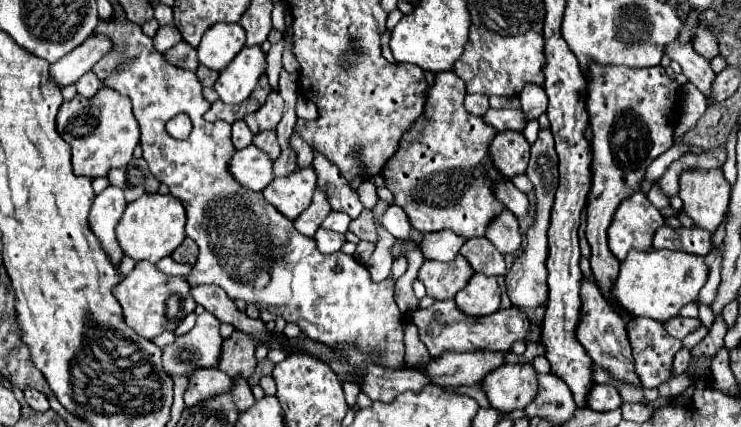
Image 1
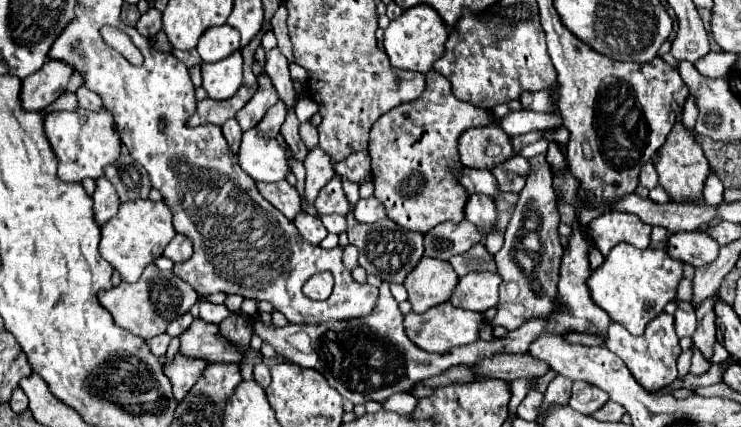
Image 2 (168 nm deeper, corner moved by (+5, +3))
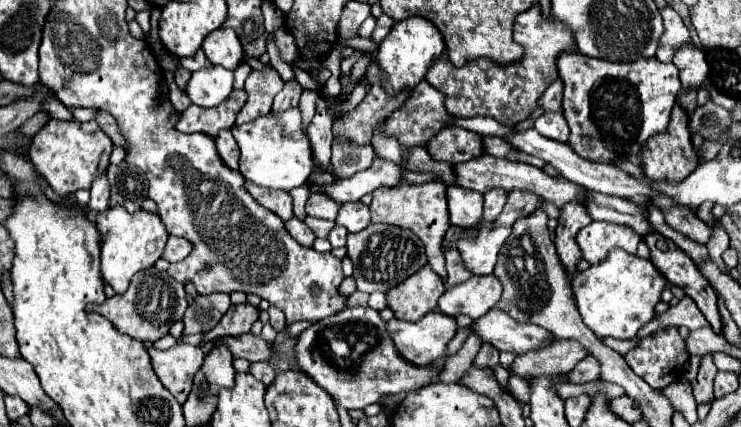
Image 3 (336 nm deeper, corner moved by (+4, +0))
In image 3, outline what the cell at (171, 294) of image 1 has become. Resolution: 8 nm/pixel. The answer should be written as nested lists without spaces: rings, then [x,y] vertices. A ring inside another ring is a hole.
[[[151,266],[147,270],[137,272],[131,278],[131,284],[125,294],[115,294],[107,298],[103,304],[93,306],[93,310],[107,318],[121,334],[127,334],[135,340],[143,340],[145,344],[153,344],[169,332],[175,320],[183,318],[183,312],[187,308],[185,296],[187,294],[183,284],[173,280],[167,272],[159,272],[157,268]]]

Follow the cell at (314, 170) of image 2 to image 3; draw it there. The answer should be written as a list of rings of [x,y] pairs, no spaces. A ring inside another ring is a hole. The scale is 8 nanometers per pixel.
[[[323,98],[317,100],[317,112],[311,120],[311,124],[307,126],[307,134],[311,140],[311,148],[315,154],[315,160],[323,166],[329,164],[331,160],[331,142],[333,142],[333,116],[327,108],[327,102]]]

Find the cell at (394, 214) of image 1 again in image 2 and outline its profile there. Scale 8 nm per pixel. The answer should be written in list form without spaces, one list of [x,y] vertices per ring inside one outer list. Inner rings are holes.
[[[370,197],[370,199],[360,199],[356,203],[354,215],[362,223],[376,223],[380,219],[386,219],[386,209],[384,209],[384,205],[380,201]]]

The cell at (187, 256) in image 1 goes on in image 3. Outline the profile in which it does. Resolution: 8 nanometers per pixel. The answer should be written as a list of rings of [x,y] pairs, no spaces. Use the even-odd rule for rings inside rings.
[[[169,236],[167,246],[165,246],[165,252],[163,252],[163,258],[167,262],[181,262],[189,252],[191,252],[191,244],[187,240]]]

